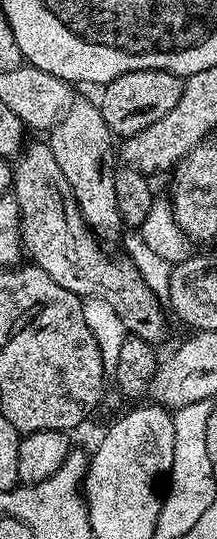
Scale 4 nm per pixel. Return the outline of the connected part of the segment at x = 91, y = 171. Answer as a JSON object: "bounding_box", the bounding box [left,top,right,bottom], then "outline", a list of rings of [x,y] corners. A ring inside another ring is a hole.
{"bounding_box":[49,98,124,240],"outline":[[[76,98],[51,128],[49,142],[87,224],[100,240],[118,240],[124,225],[117,209],[117,189],[113,189],[117,147],[111,144],[113,136],[98,102]]]}

